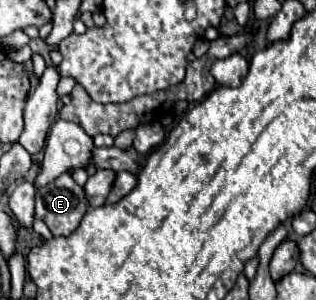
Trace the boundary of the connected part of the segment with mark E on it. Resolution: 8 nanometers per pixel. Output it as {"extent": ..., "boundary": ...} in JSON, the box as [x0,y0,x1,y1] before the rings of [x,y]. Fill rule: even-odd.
{"extent":[35,174,89,236],"boundary":[[[61,174],[55,182],[37,190],[35,216],[43,218],[53,236],[73,234],[87,210],[89,200],[85,190],[71,174]]]}

